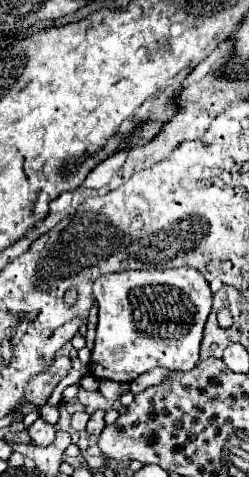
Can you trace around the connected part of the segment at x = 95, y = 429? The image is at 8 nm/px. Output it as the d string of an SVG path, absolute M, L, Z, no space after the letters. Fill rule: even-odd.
M96 410L96 412L90 416L90 422L88 422L88 426L86 426L86 432L98 436L98 434L104 430L104 426L106 426L104 416L106 416L104 410Z

